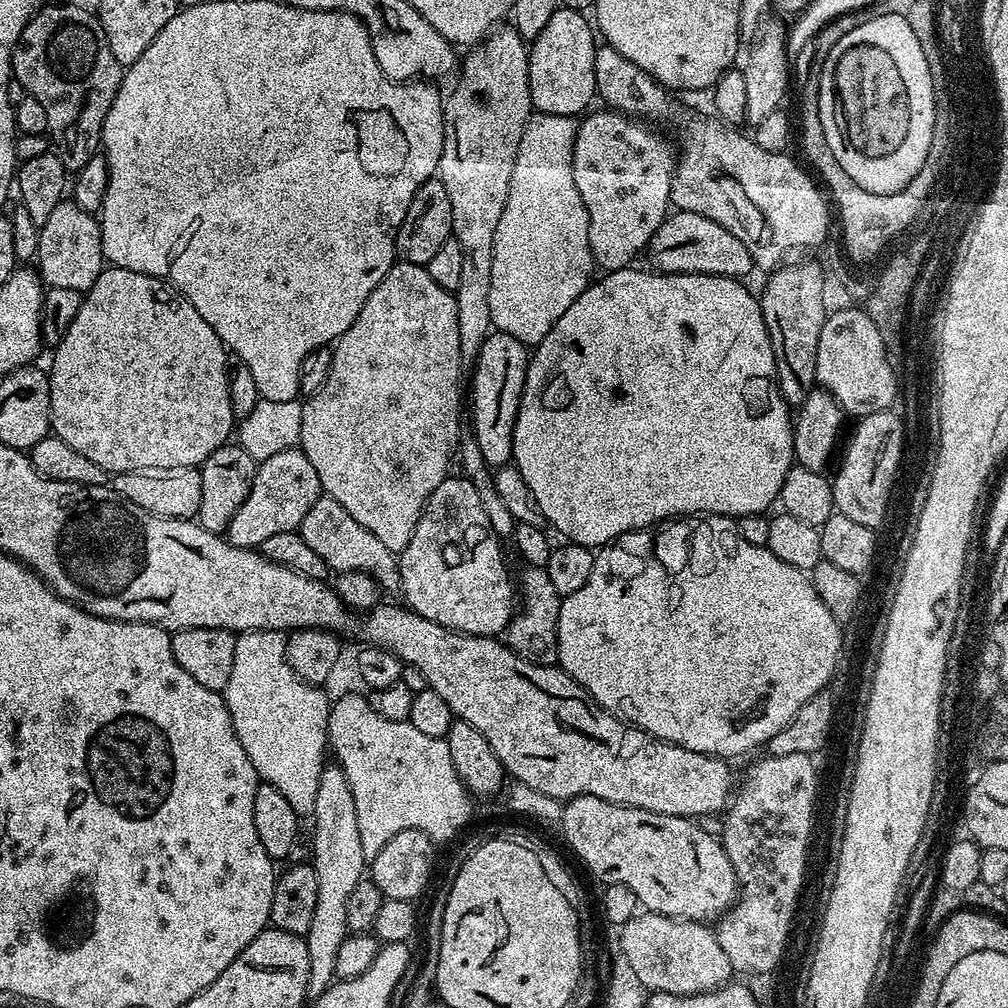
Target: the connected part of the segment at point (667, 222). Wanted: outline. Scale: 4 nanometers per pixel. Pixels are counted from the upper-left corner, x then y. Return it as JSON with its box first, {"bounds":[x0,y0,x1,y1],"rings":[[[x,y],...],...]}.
{"bounds":[646,210,754,278],"rings":[[[676,210],[669,214],[650,238],[646,256],[652,259],[651,267],[661,274],[685,272],[748,278],[744,276],[754,272],[750,250],[746,250],[746,246],[742,246],[742,242],[738,242],[738,238],[734,238],[726,226],[718,226],[718,222],[693,212]]]}

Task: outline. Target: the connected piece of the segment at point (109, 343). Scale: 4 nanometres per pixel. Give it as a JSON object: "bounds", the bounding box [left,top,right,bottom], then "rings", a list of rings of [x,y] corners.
{"bounds":[48,267,234,474],"rings":[[[105,267],[102,274],[98,274],[98,282],[90,286],[83,293],[78,314],[74,314],[74,322],[70,322],[70,330],[54,345],[52,356],[52,368],[48,372],[50,382],[50,410],[52,411],[52,432],[66,446],[74,446],[78,454],[90,458],[90,462],[98,462],[102,470],[110,474],[117,472],[158,472],[173,468],[196,468],[204,464],[214,450],[218,450],[224,444],[229,443],[234,432],[234,417],[232,415],[232,403],[230,402],[230,390],[228,389],[228,374],[230,371],[230,356],[224,347],[224,343],[218,338],[218,334],[194,310],[194,306],[186,297],[181,296],[167,280],[159,280],[157,276],[150,274],[138,274],[134,270],[125,268]]]}

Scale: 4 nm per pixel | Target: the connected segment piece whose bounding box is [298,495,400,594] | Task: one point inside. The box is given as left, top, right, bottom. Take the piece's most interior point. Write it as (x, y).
(346, 546)

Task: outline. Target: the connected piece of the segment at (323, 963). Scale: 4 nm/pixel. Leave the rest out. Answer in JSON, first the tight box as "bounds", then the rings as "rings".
{"bounds":[307,762,366,998],"rings":[[[335,762],[325,763],[322,778],[318,778],[318,795],[314,801],[314,810],[310,817],[312,824],[312,857],[310,863],[314,874],[318,874],[318,903],[314,906],[314,918],[310,922],[307,934],[310,950],[310,978],[308,979],[309,997],[315,998],[323,994],[337,979],[336,963],[338,962],[338,946],[348,935],[348,919],[346,909],[354,886],[366,876],[366,857],[362,854],[362,837],[358,834],[358,814],[354,810],[354,794],[350,791],[350,782],[346,782],[346,774]]]}

